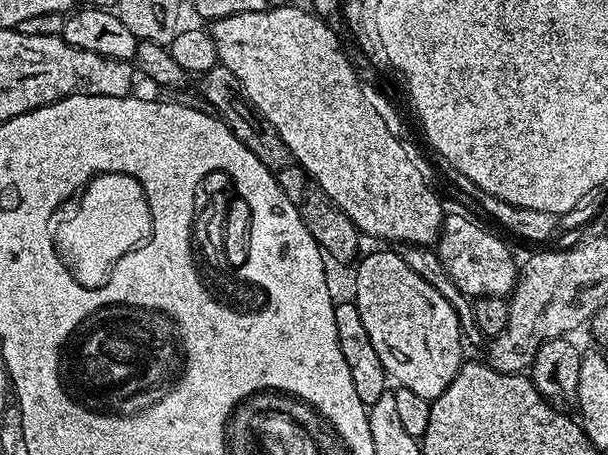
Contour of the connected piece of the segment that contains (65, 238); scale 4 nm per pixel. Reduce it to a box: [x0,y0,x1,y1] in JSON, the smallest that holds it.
[56,173,148,287]

